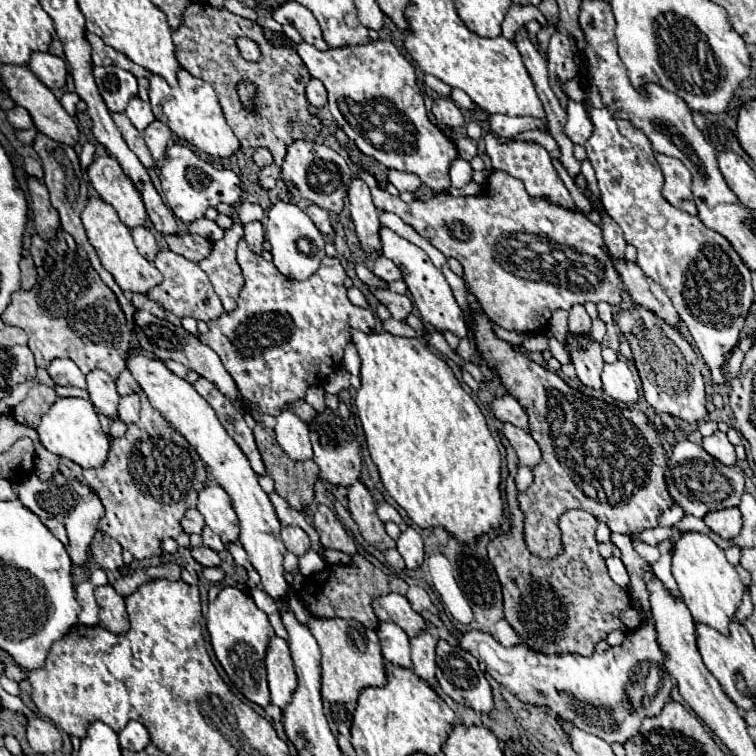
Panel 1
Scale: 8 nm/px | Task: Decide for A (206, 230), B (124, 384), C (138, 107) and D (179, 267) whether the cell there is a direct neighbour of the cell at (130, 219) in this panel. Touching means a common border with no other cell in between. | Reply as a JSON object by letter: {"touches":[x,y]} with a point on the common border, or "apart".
{"A":"apart","B":"apart","C":"apart","D":"apart"}

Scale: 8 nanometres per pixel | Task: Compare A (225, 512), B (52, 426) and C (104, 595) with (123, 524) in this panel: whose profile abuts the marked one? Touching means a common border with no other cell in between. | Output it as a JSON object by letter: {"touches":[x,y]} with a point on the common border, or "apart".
{"A":{"touches":[199,493]},"B":{"touches":[88,468]},"C":"apart"}

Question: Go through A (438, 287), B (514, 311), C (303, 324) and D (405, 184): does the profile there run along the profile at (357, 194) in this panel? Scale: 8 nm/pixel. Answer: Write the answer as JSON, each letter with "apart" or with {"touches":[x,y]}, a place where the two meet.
{"A":{"touches":[380,239]},"B":{"touches":[373,201]},"C":"apart","D":"apart"}

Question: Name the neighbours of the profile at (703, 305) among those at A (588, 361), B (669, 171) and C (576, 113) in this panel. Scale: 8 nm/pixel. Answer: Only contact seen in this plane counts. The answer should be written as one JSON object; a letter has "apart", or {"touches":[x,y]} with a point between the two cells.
{"A":"apart","B":{"touches":[661,191]},"C":{"touches":[592,127]}}

